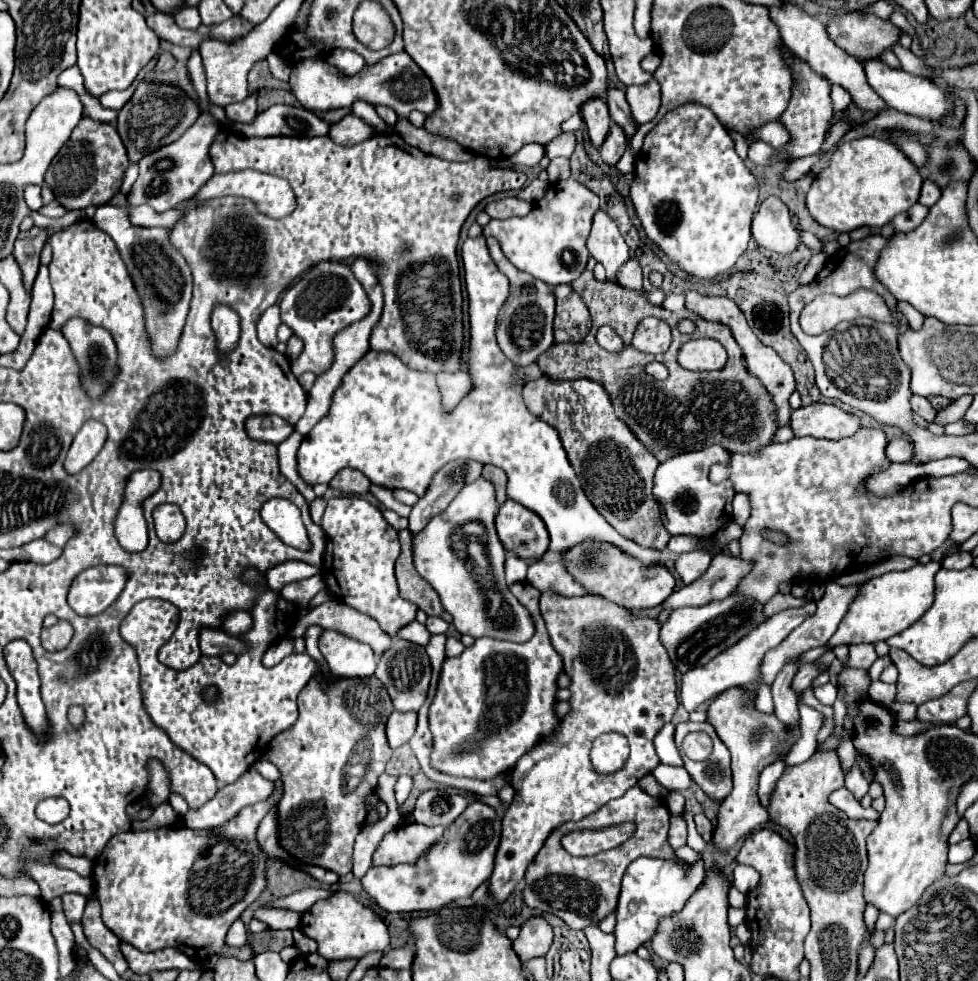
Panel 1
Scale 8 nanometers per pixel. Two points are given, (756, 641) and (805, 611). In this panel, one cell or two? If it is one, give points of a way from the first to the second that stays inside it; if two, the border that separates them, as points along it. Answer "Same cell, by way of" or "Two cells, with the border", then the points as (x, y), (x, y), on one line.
Same cell, by way of (799, 612)

